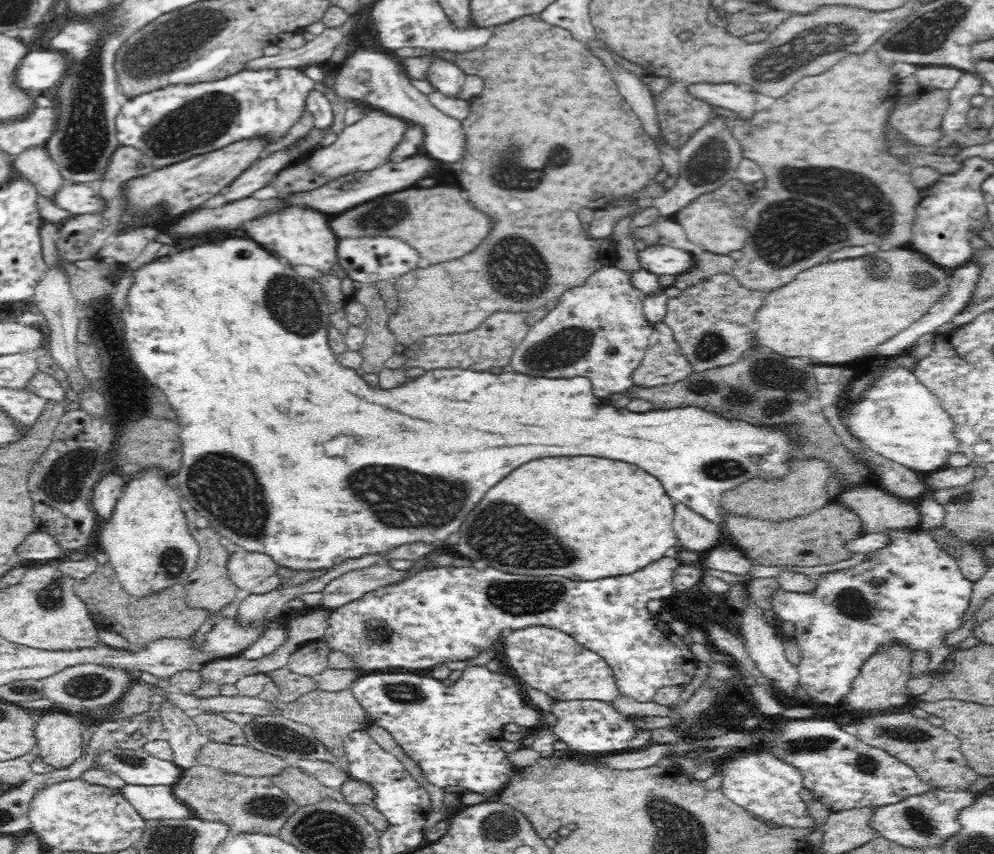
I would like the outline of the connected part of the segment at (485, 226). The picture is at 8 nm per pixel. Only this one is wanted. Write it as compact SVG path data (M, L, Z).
M454 186L410 188L388 196L378 196L366 204L360 204L348 212L342 212L342 238L348 236L396 236L407 241L432 262L444 262L460 258L472 252L490 234L492 218L468 200L460 198Z

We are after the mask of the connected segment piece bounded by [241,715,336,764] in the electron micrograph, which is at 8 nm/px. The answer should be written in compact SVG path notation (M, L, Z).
M256 716L248 724L241 726L247 745L264 753L280 757L299 757L303 760L322 760L336 764L335 759L327 752L327 749L317 742L311 729L302 724L293 722L284 716Z

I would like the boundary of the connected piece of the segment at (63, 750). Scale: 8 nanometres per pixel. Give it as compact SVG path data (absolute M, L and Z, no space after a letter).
M59 707L42 713L35 727L35 736L36 748L45 763L65 769L80 757L84 717L82 711Z

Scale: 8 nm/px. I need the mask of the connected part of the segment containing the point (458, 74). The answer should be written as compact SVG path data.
M436 59L428 69L426 80L434 86L438 93L454 97L462 88L465 72L456 65Z

